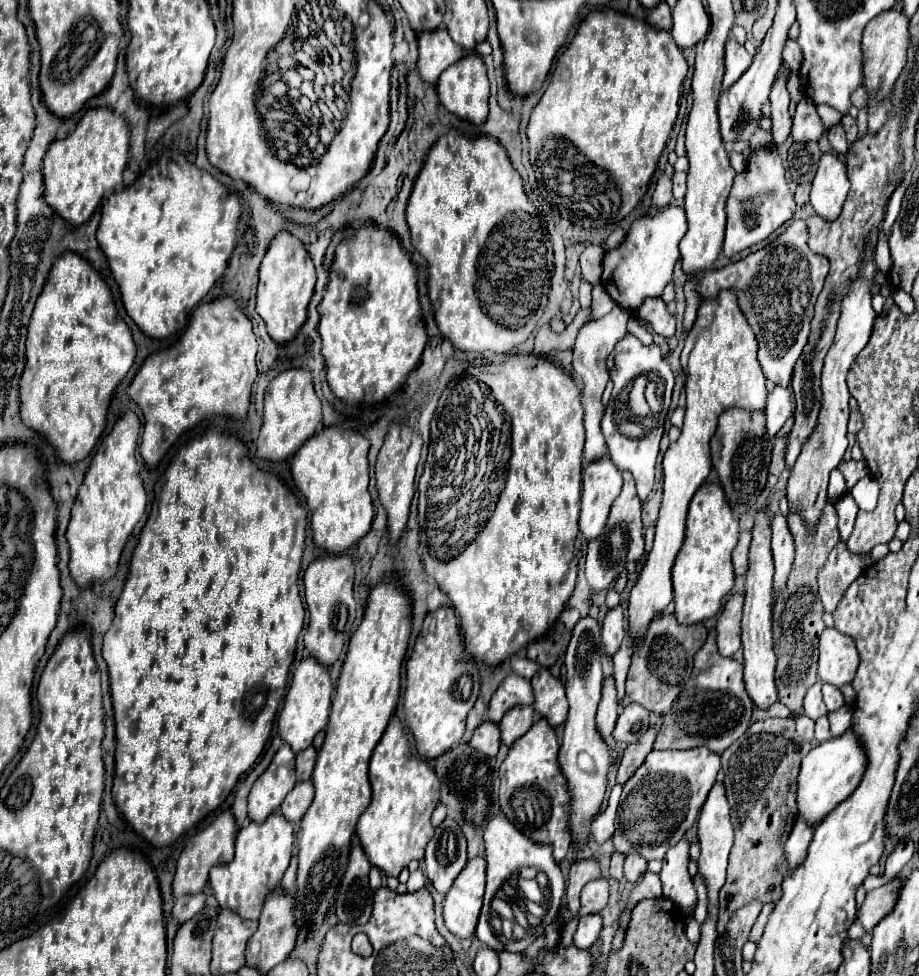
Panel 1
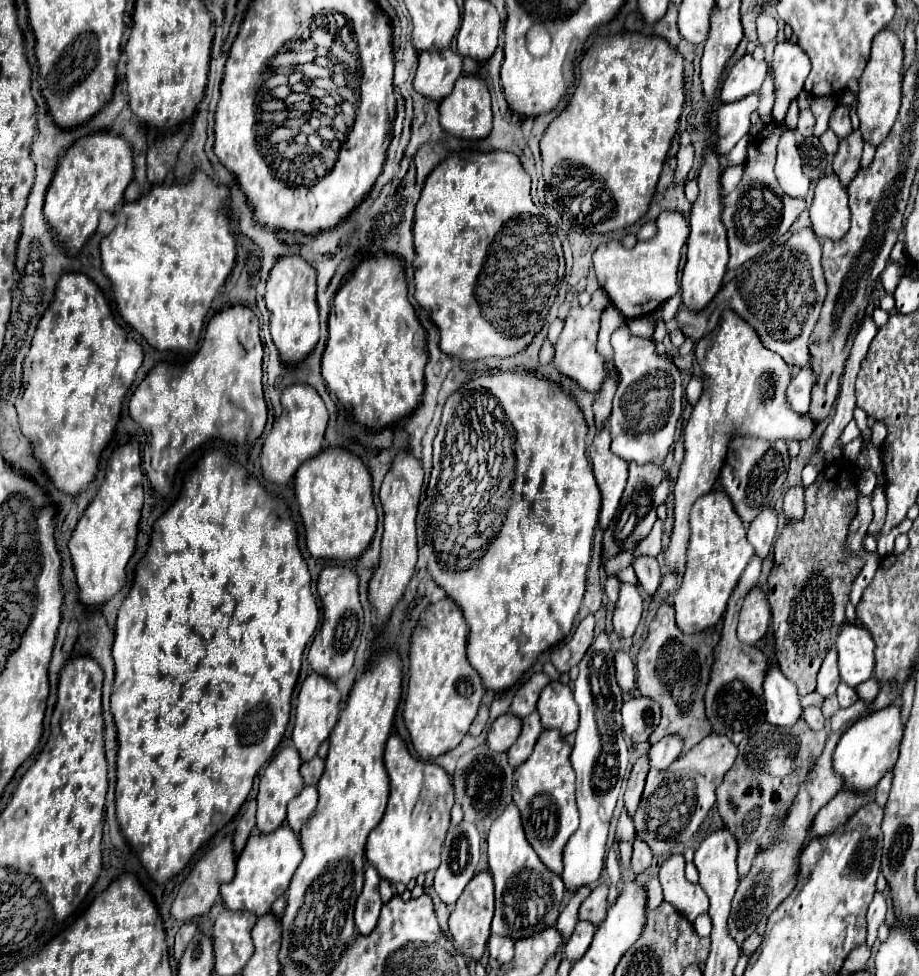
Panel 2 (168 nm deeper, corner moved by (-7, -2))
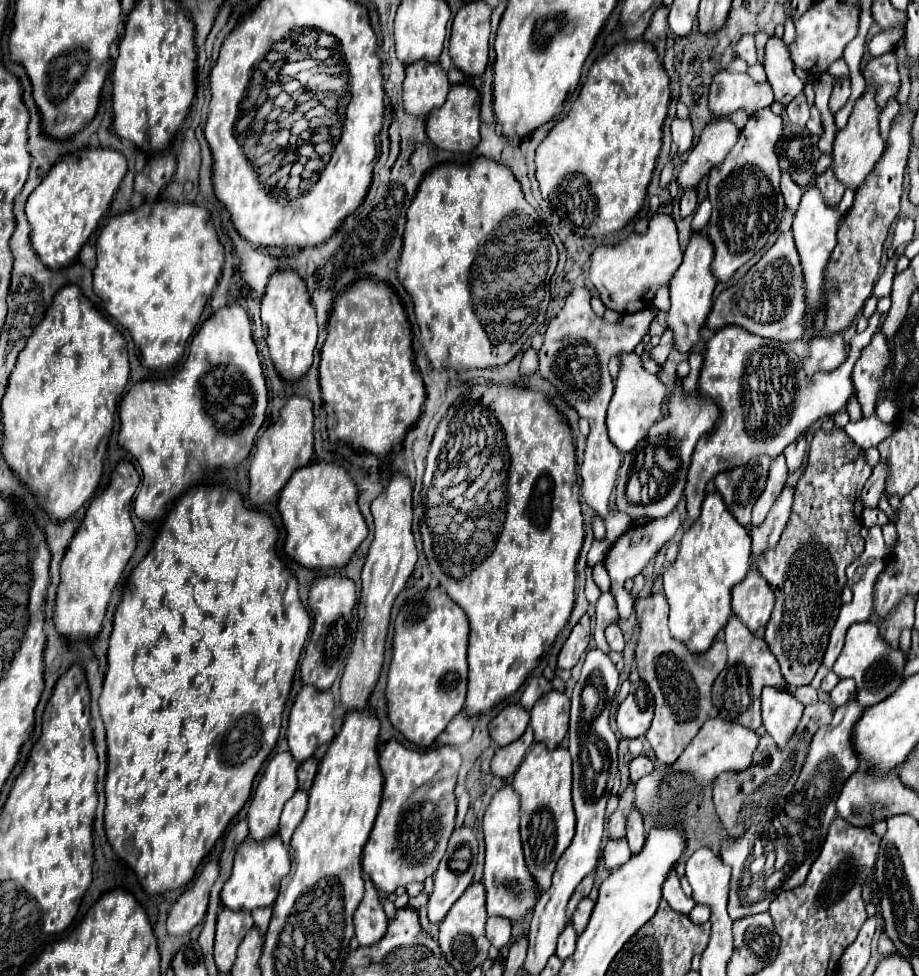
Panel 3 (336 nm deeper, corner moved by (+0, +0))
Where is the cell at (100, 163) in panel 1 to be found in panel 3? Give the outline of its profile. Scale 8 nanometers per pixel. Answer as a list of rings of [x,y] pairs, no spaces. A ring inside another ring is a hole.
[[[82,149],[58,161],[50,175],[32,191],[26,203],[28,223],[32,227],[30,243],[40,261],[56,271],[76,261],[82,245],[98,227],[102,215],[126,175],[126,159],[114,149]]]

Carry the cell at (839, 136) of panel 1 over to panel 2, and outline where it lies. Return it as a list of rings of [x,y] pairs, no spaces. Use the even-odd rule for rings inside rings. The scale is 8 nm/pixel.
[[[839,105],[839,107],[831,113],[829,129],[833,129],[839,139],[845,139],[845,137],[853,131],[853,129],[851,129],[851,119],[849,119],[849,107]]]

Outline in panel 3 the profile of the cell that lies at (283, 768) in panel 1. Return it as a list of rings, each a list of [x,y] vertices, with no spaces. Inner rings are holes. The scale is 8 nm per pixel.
[[[288,751],[286,753],[276,753],[268,761],[268,765],[264,769],[264,775],[258,781],[258,787],[256,787],[256,793],[252,797],[252,803],[248,807],[248,827],[250,827],[250,837],[254,841],[262,841],[262,839],[268,839],[268,837],[276,835],[282,807],[294,795],[294,791],[298,787],[296,769],[298,769],[298,763],[294,761],[294,757]]]

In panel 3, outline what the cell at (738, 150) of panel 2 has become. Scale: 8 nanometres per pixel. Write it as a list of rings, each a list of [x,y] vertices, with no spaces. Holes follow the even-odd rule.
[[[689,189],[686,193],[682,193],[682,199],[680,199],[680,215],[682,217],[688,217],[696,211],[698,205],[698,197],[696,190]]]

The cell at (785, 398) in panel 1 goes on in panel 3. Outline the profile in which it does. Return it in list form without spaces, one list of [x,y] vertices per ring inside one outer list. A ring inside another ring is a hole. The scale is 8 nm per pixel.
[[[844,331],[834,333],[830,337],[818,337],[810,341],[810,357],[804,359],[806,371],[810,375],[814,371],[832,371],[840,367],[846,359],[846,343],[844,343]]]

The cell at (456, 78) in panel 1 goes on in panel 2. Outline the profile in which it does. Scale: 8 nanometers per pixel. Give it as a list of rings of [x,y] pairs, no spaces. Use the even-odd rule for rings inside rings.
[[[461,75],[457,77],[453,91],[439,101],[439,121],[441,127],[445,131],[449,131],[455,137],[463,137],[463,139],[481,139],[487,137],[491,131],[491,121],[493,121],[493,113],[491,113],[491,97],[489,97],[489,89],[485,79],[477,77],[477,75]]]

